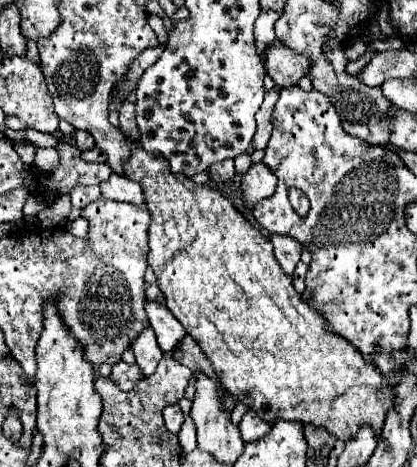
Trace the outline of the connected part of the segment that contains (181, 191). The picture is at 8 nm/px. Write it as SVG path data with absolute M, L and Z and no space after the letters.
M128 139L126 141L130 147L130 157L124 159L124 173L130 179L140 181L144 197L146 197L146 207L152 215L152 223L150 223L150 253L148 253L148 265L154 269L154 275L160 283L162 293L166 295L166 307L178 317L178 321L184 325L184 329L188 331L188 335L192 335L192 339L196 339L202 347L202 351L208 355L208 359L212 361L216 379L222 383L222 387L232 393L238 401L242 401L244 405L248 405L250 409L254 409L264 421L274 421L274 419L288 419L288 421L300 421L300 423L314 423L320 427L326 427L328 433L336 435L342 441L348 441L348 437L352 437L364 423L372 425L372 429L376 431L376 435L380 435L380 429L384 425L384 417L386 411L392 407L392 399L394 399L394 391L388 385L388 381L384 381L384 377L378 373L376 365L366 361L360 351L344 337L336 335L336 333L328 333L326 325L320 321L320 315L316 313L316 309L304 301L300 297L300 293L294 289L292 285L292 277L286 275L274 253L272 253L272 243L266 235L262 235L260 229L256 229L254 225L250 225L250 221L232 205L232 201L228 197L224 197L220 193L220 189L210 187L210 185L198 185L194 183L190 177L186 177L184 173L174 173L170 169L170 163L166 157L162 155L150 155L148 151L144 151L144 147L138 145L138 141Z

